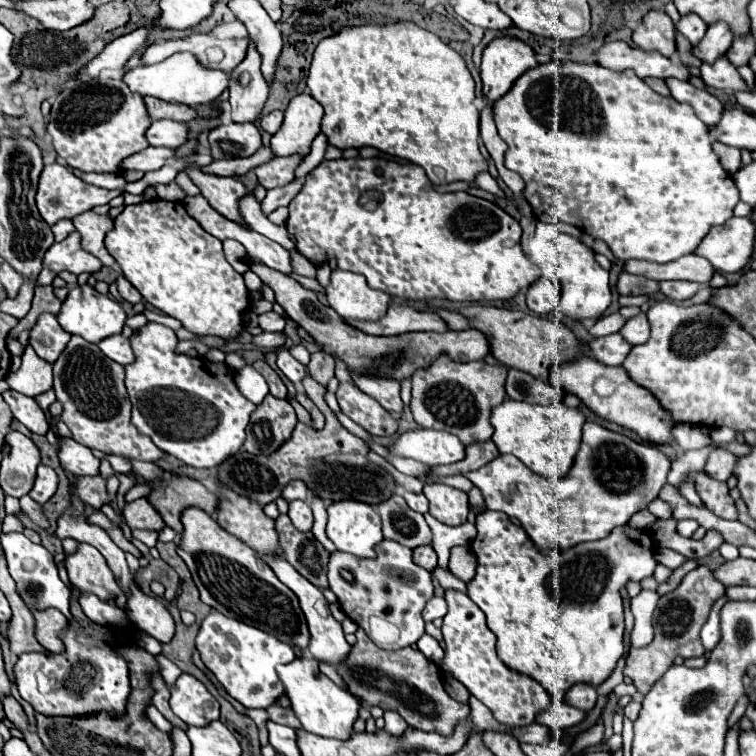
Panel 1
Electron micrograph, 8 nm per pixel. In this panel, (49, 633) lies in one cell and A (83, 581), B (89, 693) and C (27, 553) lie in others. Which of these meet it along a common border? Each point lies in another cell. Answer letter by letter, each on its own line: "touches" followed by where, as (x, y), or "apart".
A: apart
B: touches (60, 640)
C: touches (52, 608)

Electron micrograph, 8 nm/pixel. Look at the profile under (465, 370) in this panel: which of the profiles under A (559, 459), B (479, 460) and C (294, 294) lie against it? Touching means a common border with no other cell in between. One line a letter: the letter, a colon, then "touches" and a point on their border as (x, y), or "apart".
A: touches (489, 418)
B: touches (478, 442)
C: touches (449, 357)

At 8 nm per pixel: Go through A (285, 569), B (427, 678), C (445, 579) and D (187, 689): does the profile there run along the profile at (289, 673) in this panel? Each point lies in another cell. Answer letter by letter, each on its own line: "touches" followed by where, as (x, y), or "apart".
A: touches (312, 657)
B: touches (353, 696)
C: apart
D: apart

